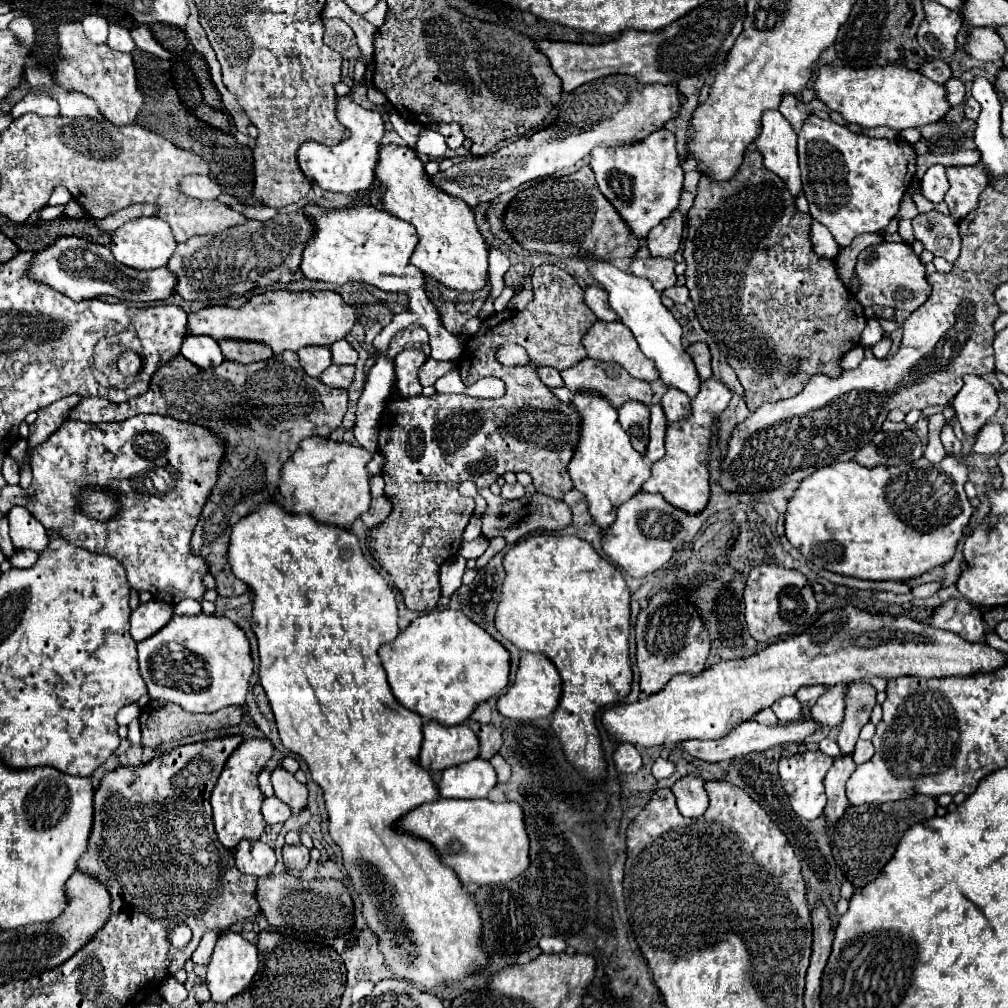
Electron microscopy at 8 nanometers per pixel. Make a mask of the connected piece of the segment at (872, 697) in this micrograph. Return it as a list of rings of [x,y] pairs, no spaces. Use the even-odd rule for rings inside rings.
[[[866,680],[850,682],[844,692],[844,702],[846,702],[846,716],[840,724],[838,746],[842,752],[852,754],[860,728],[870,720],[870,712],[876,704],[876,688]]]

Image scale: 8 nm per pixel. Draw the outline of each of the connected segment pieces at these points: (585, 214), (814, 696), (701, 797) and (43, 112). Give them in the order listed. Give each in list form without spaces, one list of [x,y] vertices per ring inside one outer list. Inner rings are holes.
[[[582,166],[570,176],[544,178],[522,190],[508,206],[504,222],[508,232],[524,248],[558,256],[576,256],[576,248],[588,248],[588,252],[596,252],[602,260],[614,260],[624,256],[632,258],[640,248],[640,240],[632,234],[624,218],[598,192],[590,166]]]
[[[812,686],[812,688],[800,688],[800,692],[796,692],[796,698],[800,700],[802,706],[814,706],[816,700],[820,698],[820,694],[824,694],[826,688],[824,686]]]
[[[698,776],[680,778],[672,786],[672,792],[676,796],[676,804],[682,816],[696,818],[702,816],[704,810],[708,808],[708,794],[704,792],[704,780]]]
[[[30,92],[30,94],[24,96],[24,100],[20,100],[18,104],[12,106],[10,116],[12,118],[20,118],[26,112],[36,112],[40,116],[56,116],[56,114],[60,114],[60,108],[58,108],[56,100],[52,100],[48,94]]]

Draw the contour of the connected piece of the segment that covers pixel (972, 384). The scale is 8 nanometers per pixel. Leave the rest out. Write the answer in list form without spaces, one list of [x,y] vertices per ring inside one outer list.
[[[964,376],[962,390],[954,396],[956,418],[966,436],[976,436],[998,410],[998,396],[990,382],[978,376]]]

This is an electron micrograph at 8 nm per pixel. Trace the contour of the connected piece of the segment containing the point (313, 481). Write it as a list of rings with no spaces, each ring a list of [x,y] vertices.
[[[320,436],[304,438],[292,460],[284,464],[284,476],[278,486],[282,508],[292,514],[310,514],[320,524],[350,530],[352,522],[370,506],[370,474],[366,470],[370,458],[368,450],[348,442],[324,440]]]

